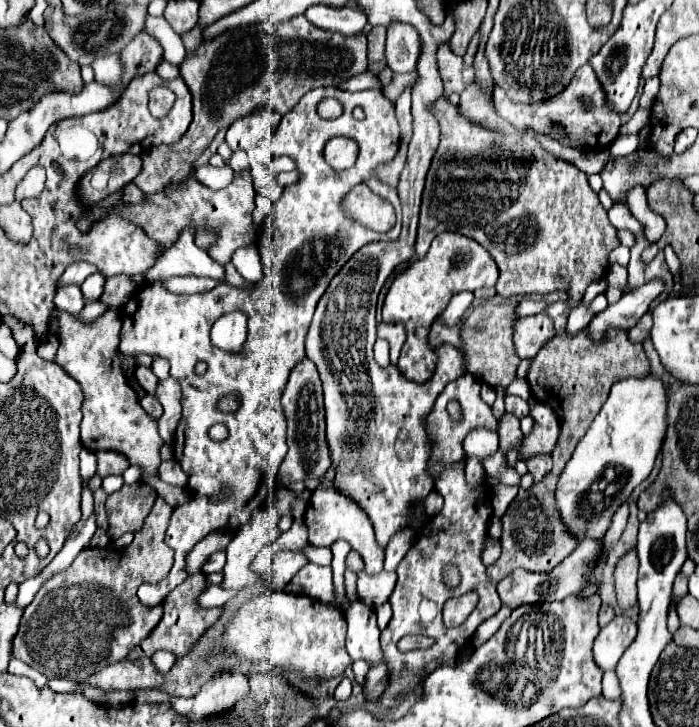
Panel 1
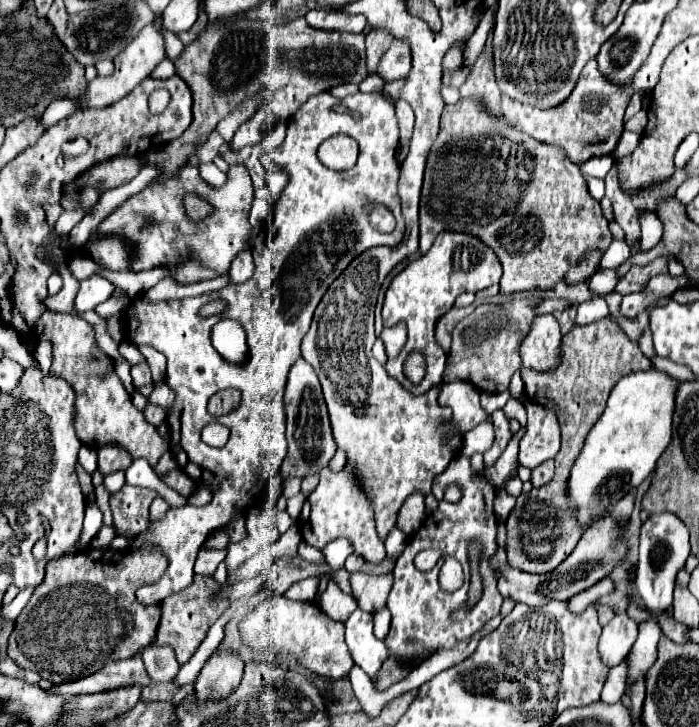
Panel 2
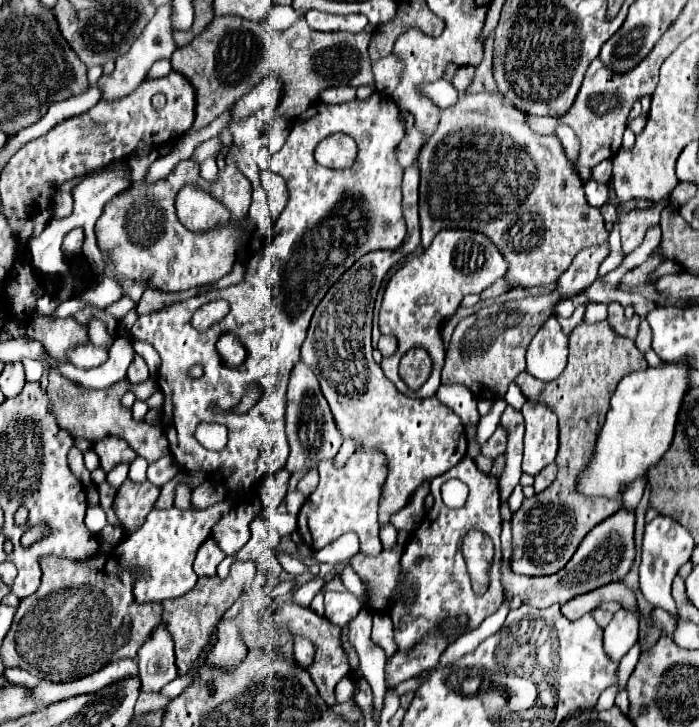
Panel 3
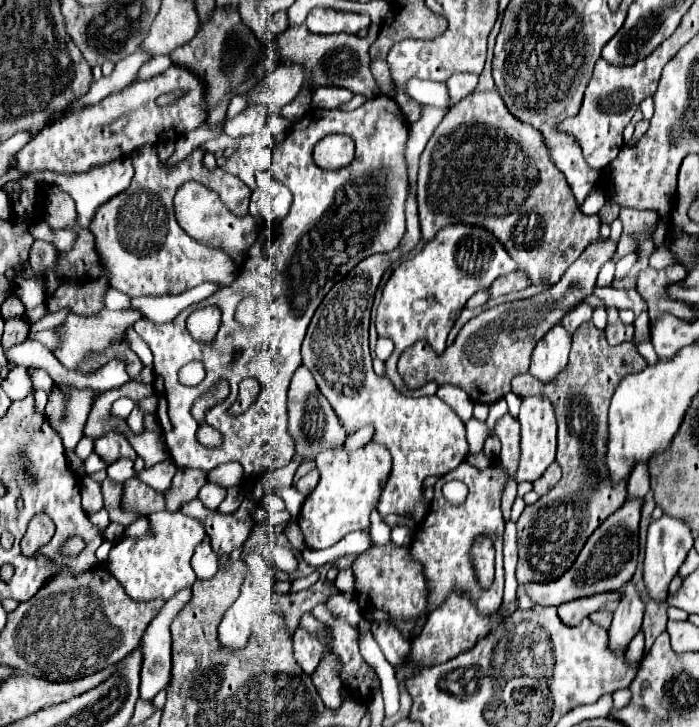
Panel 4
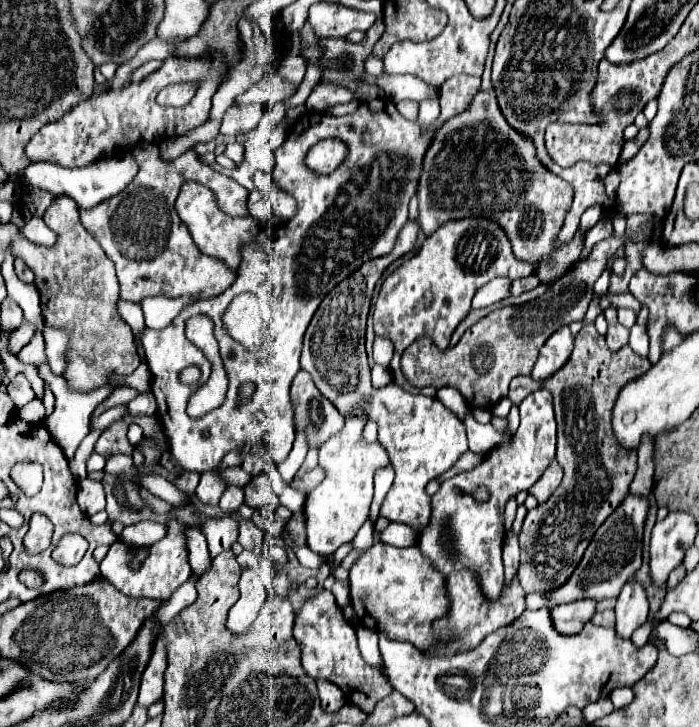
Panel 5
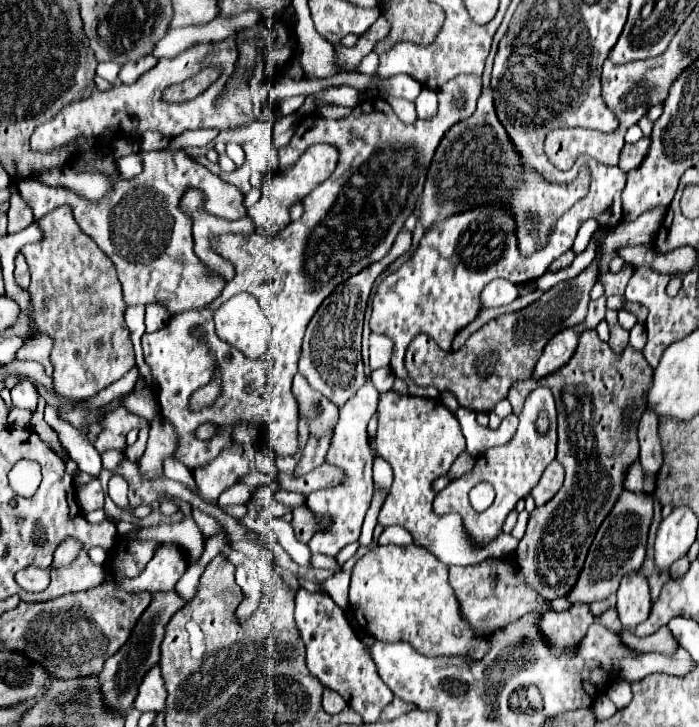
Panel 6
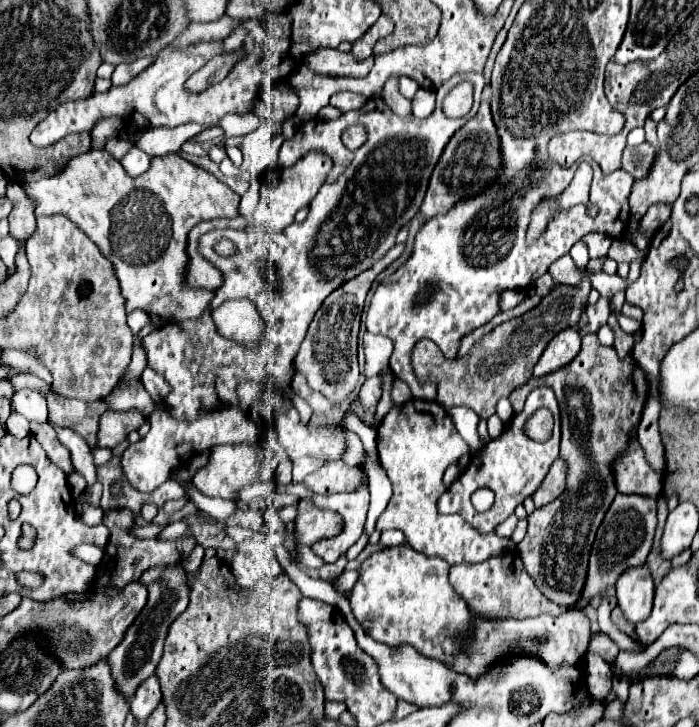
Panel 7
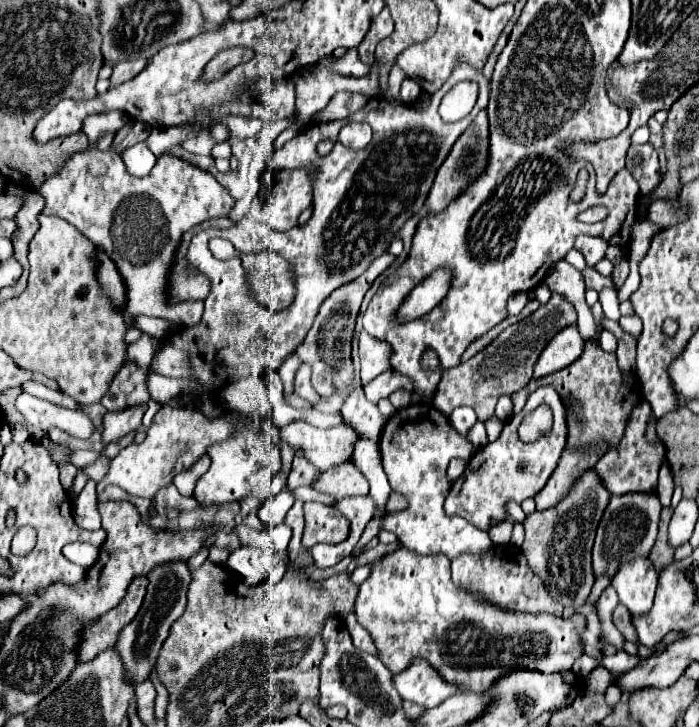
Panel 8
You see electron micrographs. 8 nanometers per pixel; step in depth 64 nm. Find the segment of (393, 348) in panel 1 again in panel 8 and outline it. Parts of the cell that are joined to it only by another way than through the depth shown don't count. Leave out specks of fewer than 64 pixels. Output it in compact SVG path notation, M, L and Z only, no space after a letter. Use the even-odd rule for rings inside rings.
M364 330L360 332L358 342L360 342L360 378L362 378L362 386L366 386L378 374L390 368L390 350L388 344L376 342Z

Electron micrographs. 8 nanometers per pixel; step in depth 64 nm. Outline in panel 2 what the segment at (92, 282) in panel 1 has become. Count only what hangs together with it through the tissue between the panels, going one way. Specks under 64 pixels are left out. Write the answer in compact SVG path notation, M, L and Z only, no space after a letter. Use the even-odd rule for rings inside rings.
M90 276L80 282L80 290L74 298L74 312L94 310L114 294L114 284L102 276Z

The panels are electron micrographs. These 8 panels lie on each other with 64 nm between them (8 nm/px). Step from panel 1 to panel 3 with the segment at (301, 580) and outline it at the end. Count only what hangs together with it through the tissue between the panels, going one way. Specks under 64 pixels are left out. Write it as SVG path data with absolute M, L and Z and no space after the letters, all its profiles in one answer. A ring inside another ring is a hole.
M328 592L324 596L324 606L326 606L326 618L330 618L330 622L334 622L336 626L346 626L362 610L362 604L354 594L342 594L342 592Z

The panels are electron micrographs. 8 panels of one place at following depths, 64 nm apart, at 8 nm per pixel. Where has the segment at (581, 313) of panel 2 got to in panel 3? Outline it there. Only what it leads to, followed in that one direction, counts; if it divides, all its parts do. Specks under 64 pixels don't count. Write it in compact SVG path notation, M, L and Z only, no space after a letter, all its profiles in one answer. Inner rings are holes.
M596 302L588 304L584 320L586 322L602 322L602 320L606 320L606 306L604 304L596 304Z

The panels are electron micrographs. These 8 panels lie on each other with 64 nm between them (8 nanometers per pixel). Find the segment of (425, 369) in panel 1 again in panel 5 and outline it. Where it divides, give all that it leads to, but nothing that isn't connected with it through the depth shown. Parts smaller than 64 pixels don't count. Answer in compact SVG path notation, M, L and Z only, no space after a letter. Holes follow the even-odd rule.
M462 218L442 224L422 242L420 250L410 260L406 260L382 282L378 292L374 306L374 332L376 336L390 338L394 344L394 358L390 362L394 382L406 392L436 396L437 390L434 387L414 388L408 384L400 370L402 350L422 334L430 336L440 350L446 350L452 332L468 316L472 298L478 288L498 276L516 280L534 274L534 270L536 264L520 262L514 256L506 232L494 220Z

